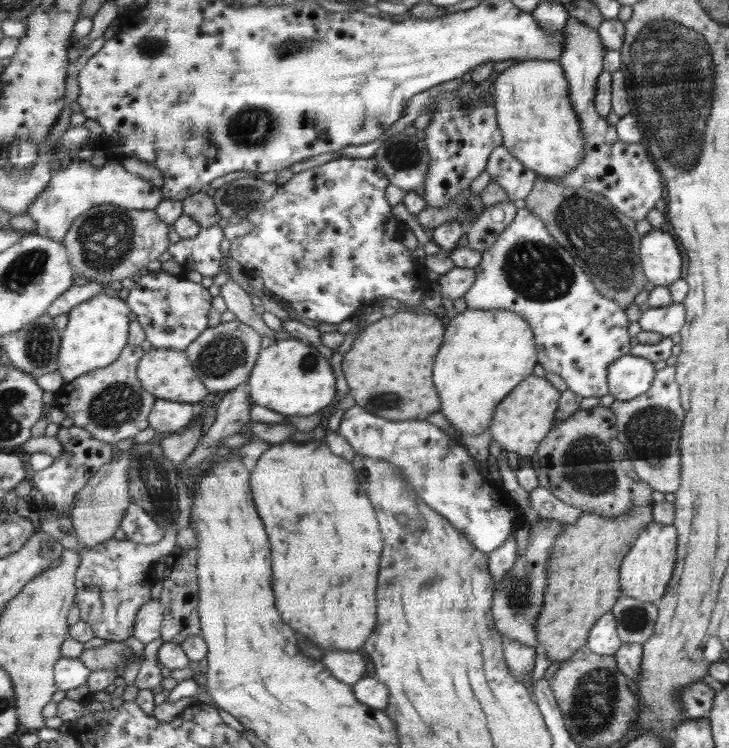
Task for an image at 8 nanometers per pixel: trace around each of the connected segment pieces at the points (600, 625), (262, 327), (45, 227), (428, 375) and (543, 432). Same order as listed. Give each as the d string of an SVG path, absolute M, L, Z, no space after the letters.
M604 614L592 626L587 647L601 655L613 655L622 648L622 640L618 633L618 620L613 614Z
M232 279L224 286L220 286L220 296L225 301L227 311L232 312L236 320L251 326L261 337L275 337L275 330L269 328L261 316L254 311L251 295Z
M111 152L103 166L93 166L90 161L74 158L54 169L48 186L40 193L40 198L30 206L30 216L38 224L35 232L62 243L74 219L90 207L110 203L128 209L152 210L158 208L163 199L160 188L142 180L137 174L128 172L121 156Z
M398 310L394 316L383 317L370 324L353 344L342 359L342 372L348 383L349 392L356 404L380 418L390 421L424 421L430 414L440 410L438 394L432 384L432 366L434 358L445 338L444 324L438 316L430 316L430 312L403 312Z
M528 376L496 406L490 424L492 440L498 442L507 452L517 452L522 461L530 461L530 456L534 456L540 442L543 442L552 430L552 420L558 410L558 398L560 390L556 390L545 377Z

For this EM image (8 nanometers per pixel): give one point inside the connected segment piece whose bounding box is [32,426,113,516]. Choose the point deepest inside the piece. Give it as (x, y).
(84, 456)

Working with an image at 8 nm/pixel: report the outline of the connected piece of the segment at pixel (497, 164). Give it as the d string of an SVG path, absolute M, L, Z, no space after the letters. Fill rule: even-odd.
M503 144L492 152L486 169L491 180L504 188L510 201L525 199L534 188L535 170L524 166Z

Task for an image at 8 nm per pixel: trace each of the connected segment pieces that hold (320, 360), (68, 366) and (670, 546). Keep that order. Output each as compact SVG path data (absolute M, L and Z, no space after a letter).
M290 337L260 349L247 382L254 404L278 411L283 416L316 414L336 396L336 376L328 360L312 344Z
M107 289L76 306L67 316L68 325L61 335L57 362L57 369L64 379L64 384L118 360L120 353L127 346L129 323L133 319L127 303Z
M654 523L648 525L638 540L632 545L630 552L624 557L620 579L622 593L632 596L642 602L653 603L662 598L666 592L668 582L672 578L673 568L677 557L677 530L672 525Z

